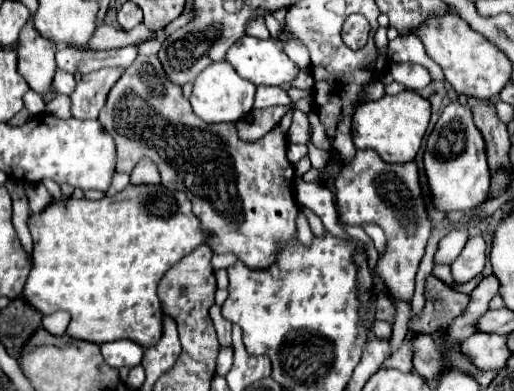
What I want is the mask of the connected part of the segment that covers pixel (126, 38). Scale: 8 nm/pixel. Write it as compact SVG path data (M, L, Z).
M101 25L93 39L89 41L89 47L93 49L115 49L115 47L127 47L127 45L135 45L137 41L141 41L143 37L149 37L151 31L145 25L137 25L131 31L119 31L113 29L109 25Z

